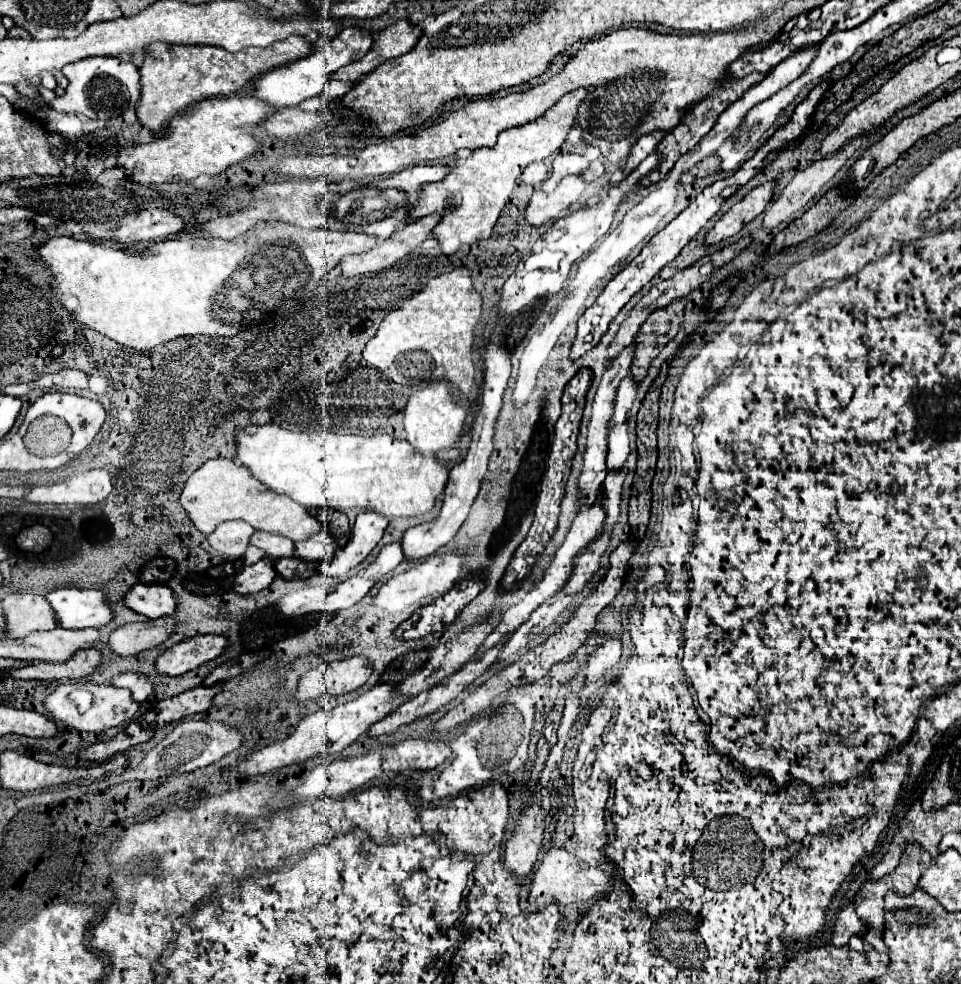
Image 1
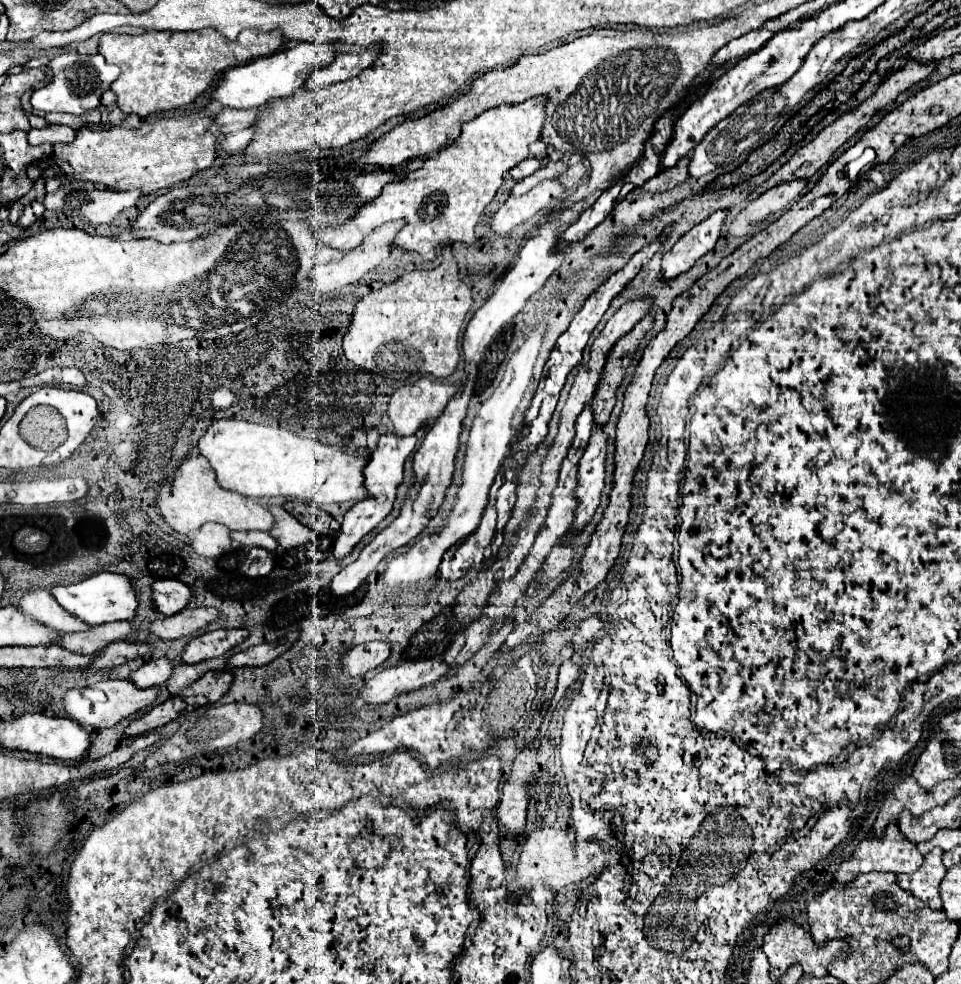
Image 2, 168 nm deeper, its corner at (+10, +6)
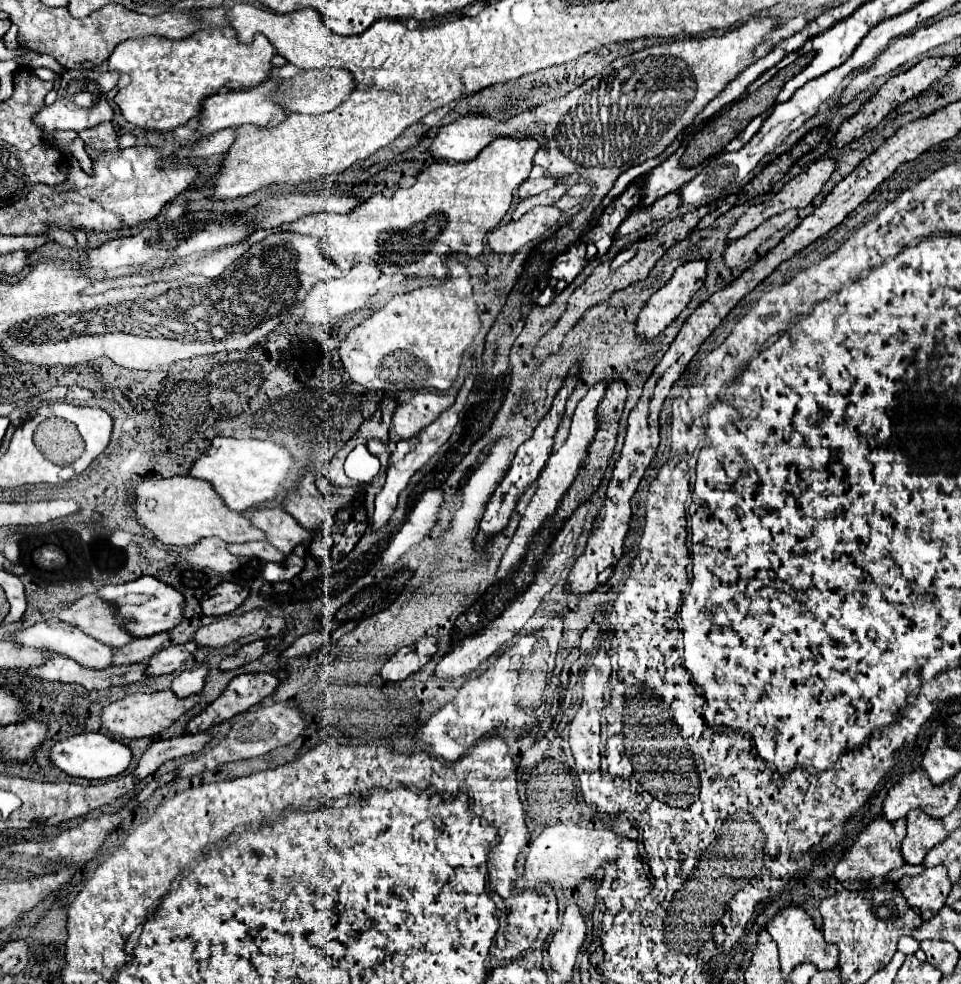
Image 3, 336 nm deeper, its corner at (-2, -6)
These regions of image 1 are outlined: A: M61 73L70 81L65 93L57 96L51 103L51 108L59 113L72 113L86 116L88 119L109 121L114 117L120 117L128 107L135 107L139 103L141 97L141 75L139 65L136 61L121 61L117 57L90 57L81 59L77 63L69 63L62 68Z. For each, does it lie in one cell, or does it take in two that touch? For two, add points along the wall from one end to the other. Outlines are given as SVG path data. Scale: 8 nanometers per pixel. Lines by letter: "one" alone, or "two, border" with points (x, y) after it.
A: one

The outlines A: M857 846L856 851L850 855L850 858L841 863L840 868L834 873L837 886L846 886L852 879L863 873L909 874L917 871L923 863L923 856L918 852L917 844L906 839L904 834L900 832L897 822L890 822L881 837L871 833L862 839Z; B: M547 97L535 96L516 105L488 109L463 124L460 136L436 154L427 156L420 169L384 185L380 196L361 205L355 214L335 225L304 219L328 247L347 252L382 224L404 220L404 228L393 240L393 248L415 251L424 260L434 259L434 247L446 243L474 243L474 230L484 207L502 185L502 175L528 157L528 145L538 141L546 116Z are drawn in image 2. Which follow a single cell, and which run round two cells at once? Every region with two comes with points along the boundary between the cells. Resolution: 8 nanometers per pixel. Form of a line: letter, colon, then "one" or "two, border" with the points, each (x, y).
A: one
B: one

